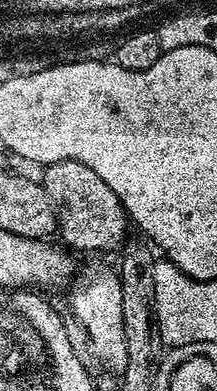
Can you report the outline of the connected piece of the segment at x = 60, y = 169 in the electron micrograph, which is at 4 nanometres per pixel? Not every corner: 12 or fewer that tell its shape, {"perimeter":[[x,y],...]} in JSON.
{"perimeter":[[46,165],[41,183],[74,251],[118,251],[129,217],[89,166]]}

